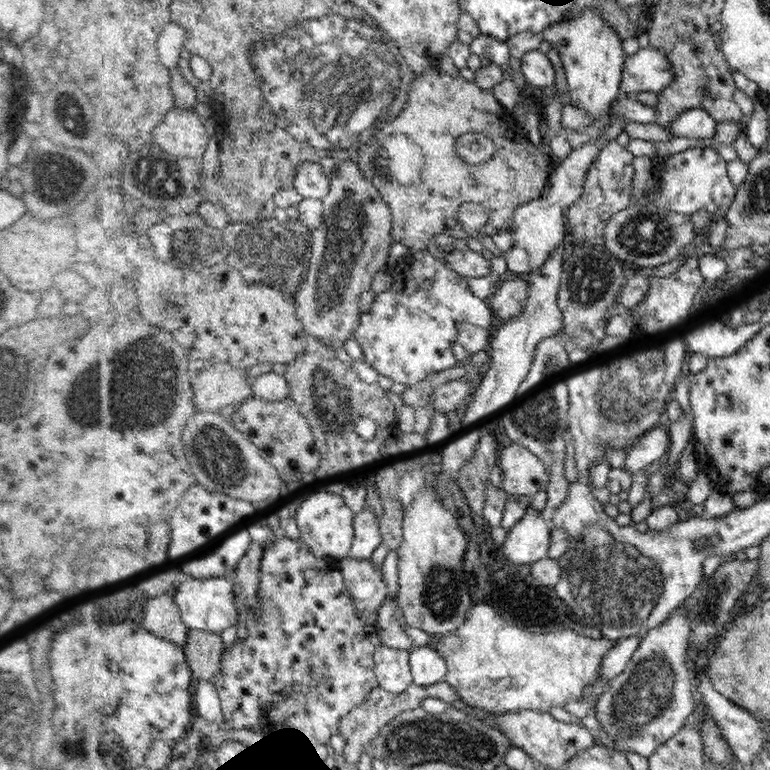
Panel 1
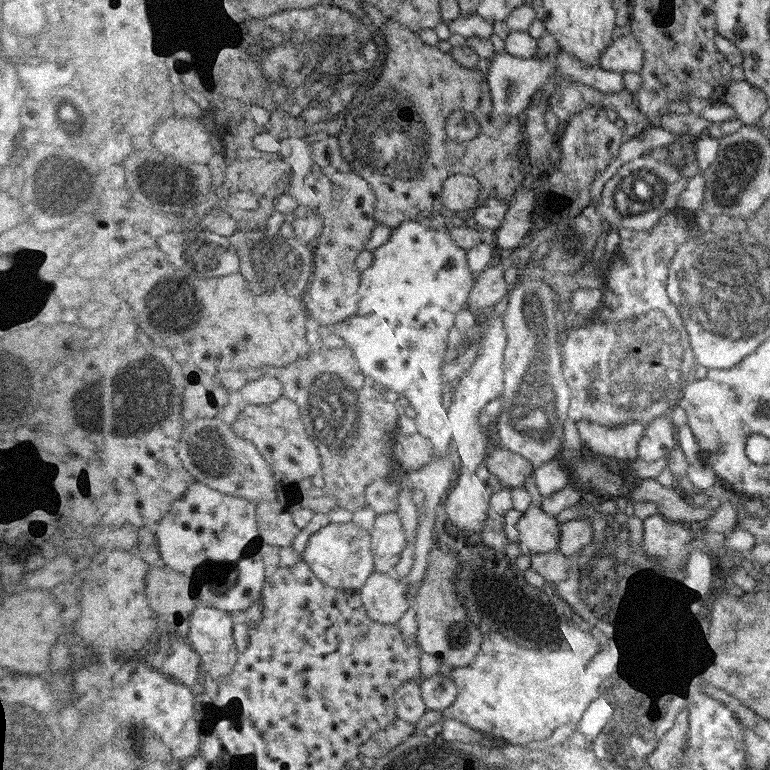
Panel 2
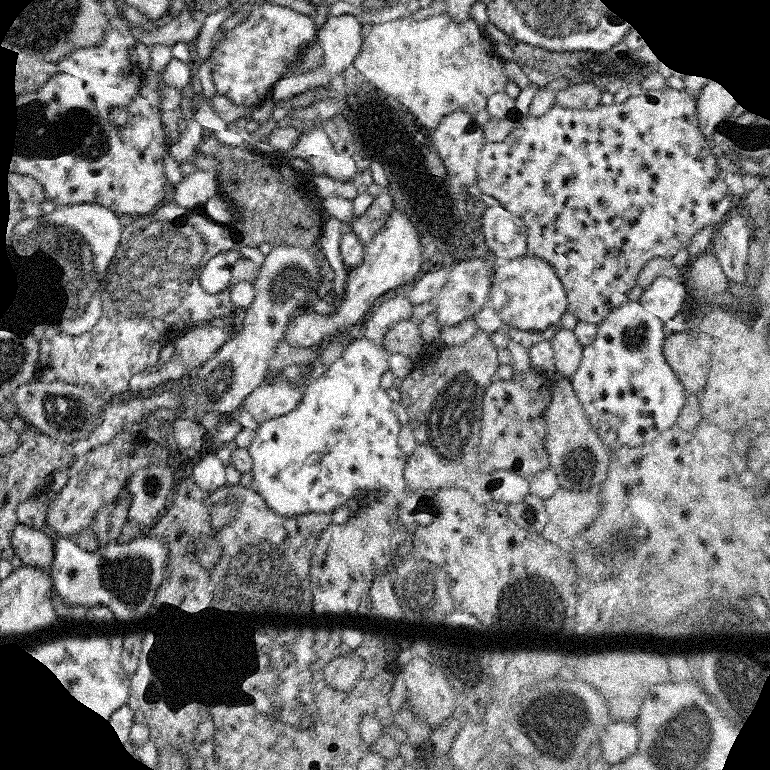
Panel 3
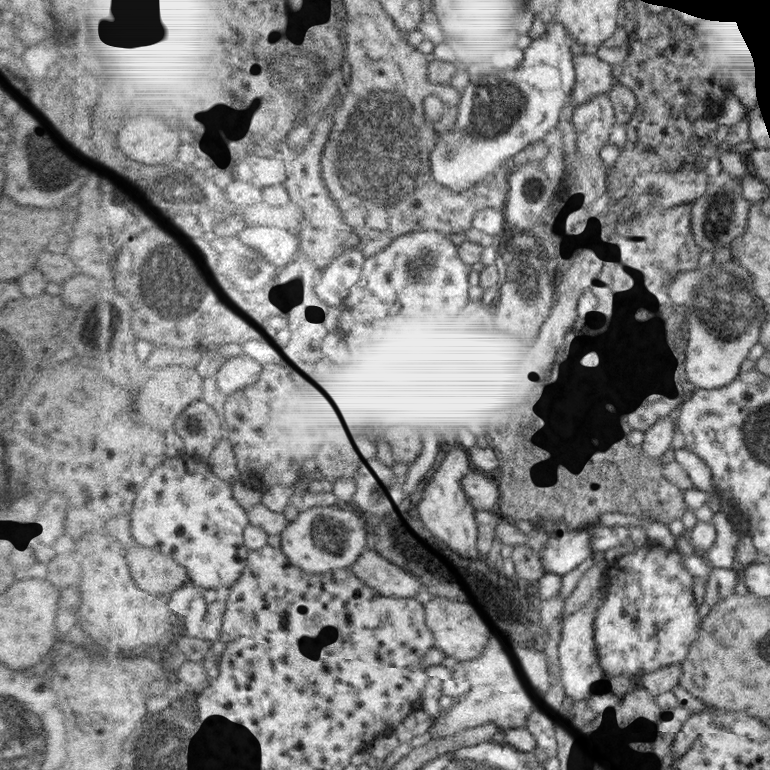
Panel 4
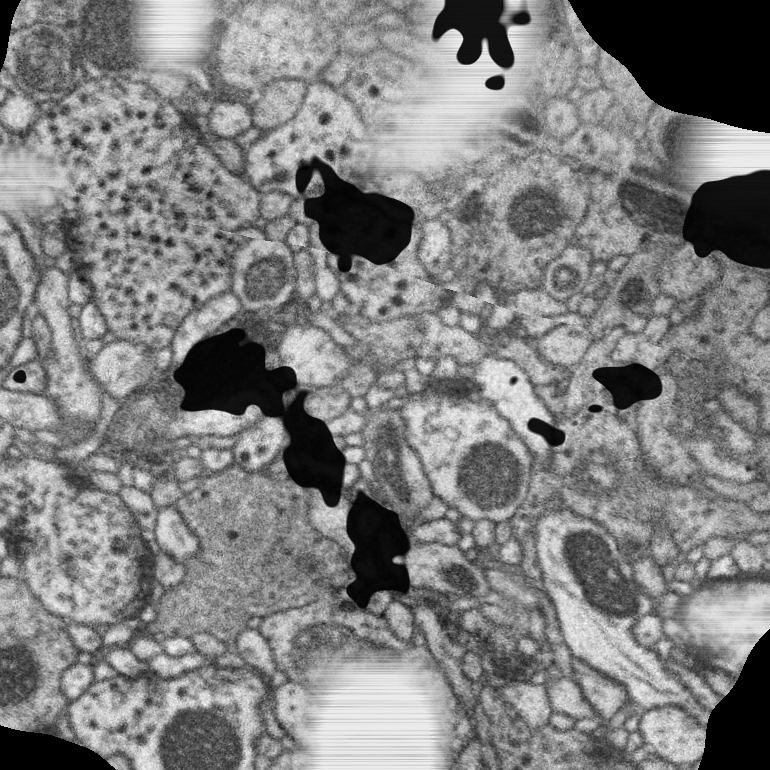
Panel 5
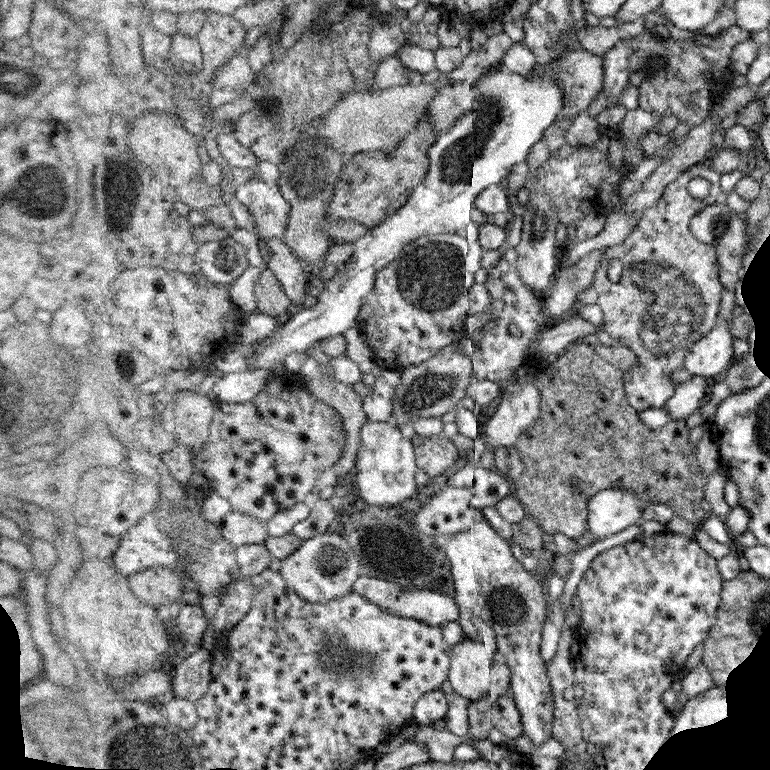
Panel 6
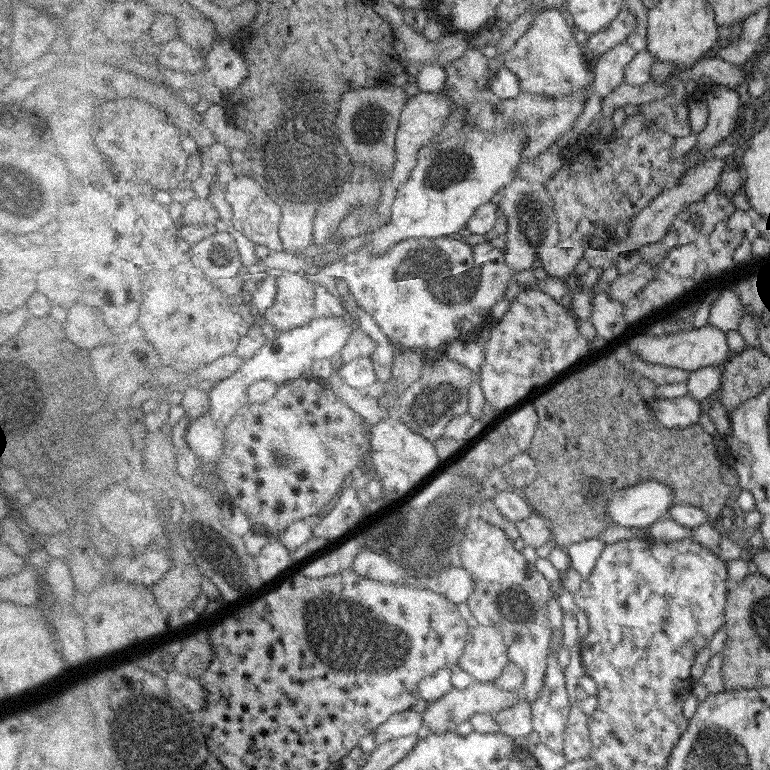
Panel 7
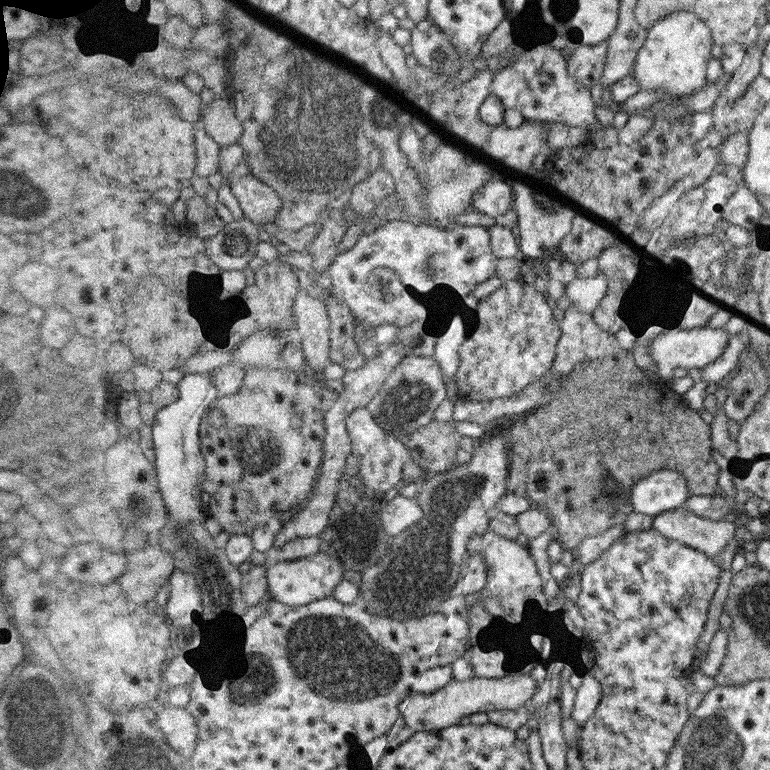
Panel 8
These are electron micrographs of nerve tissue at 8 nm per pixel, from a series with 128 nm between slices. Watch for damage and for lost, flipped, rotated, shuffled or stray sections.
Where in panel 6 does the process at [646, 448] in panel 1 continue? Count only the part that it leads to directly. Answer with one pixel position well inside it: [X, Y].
[687, 398]

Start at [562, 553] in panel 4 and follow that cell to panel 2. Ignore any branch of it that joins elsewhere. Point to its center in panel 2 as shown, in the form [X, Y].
[539, 533]

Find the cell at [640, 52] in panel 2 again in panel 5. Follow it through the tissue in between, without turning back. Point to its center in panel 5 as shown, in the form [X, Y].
[604, 698]

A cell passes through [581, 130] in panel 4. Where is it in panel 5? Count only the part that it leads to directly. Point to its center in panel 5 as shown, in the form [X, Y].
[566, 698]

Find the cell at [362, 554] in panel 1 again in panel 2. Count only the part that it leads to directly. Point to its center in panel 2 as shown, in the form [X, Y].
[388, 535]

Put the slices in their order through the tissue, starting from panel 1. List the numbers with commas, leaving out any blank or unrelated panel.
1, 2, 3, 4, 5, 6, 7, 8

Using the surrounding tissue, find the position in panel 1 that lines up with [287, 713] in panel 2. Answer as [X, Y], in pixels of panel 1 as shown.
[275, 692]

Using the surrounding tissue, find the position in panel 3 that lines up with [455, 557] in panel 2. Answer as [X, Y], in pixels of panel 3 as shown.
[430, 228]

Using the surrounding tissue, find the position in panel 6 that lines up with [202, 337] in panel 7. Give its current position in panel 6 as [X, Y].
[181, 337]

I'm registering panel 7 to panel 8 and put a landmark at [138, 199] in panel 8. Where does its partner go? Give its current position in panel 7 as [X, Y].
[126, 202]

